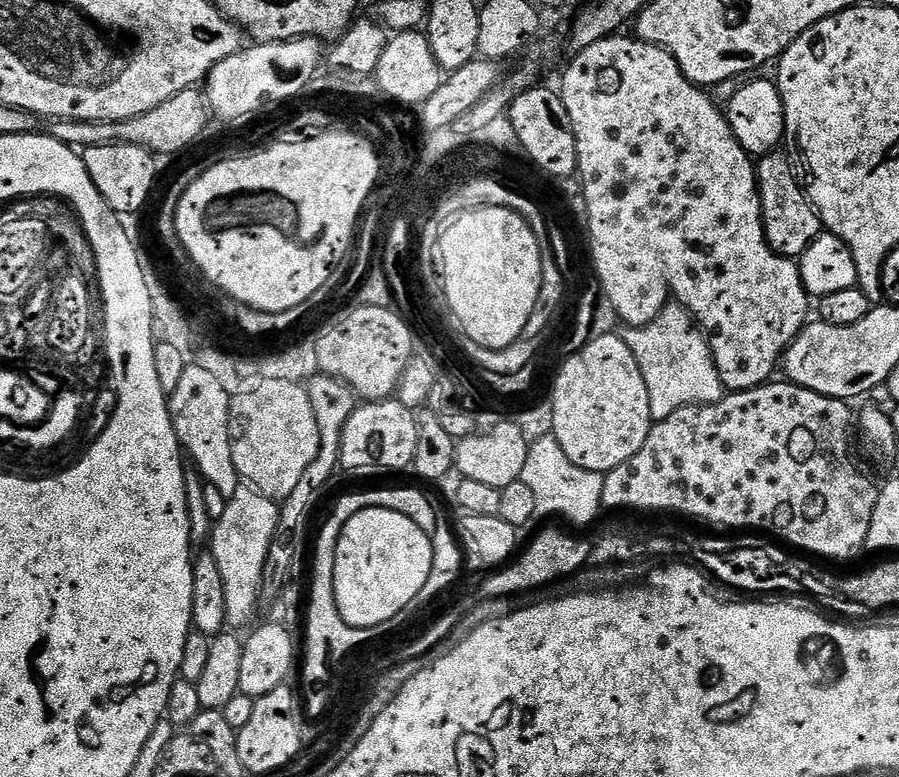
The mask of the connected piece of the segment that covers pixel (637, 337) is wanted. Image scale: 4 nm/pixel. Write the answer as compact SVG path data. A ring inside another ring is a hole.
M670 302L651 322L643 324L641 328L625 327L622 335L626 346L630 346L630 354L634 354L638 362L638 370L642 370L642 378L646 378L646 391L650 394L650 414L653 421L670 418L674 410L682 410L691 404L713 404L725 396L726 389L712 357L708 336L701 331L687 308Z

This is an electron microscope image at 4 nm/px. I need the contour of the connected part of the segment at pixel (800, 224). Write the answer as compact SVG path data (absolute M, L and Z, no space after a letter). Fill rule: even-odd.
M777 150L759 157L756 169L756 187L760 189L760 205L764 215L764 233L772 251L780 256L799 258L822 235L820 215L812 207L801 181L792 173L792 164Z

